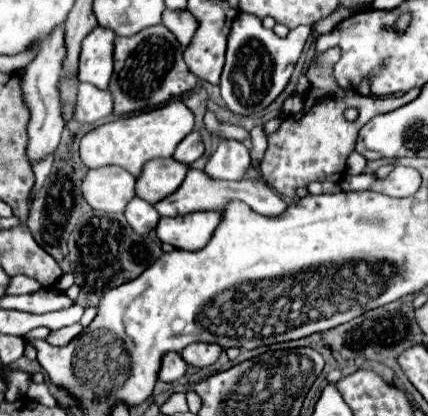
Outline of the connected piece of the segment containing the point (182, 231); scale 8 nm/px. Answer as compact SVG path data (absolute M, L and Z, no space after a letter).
M200 210L176 218L160 218L156 234L162 242L180 250L202 250L216 226L222 222L222 210Z

